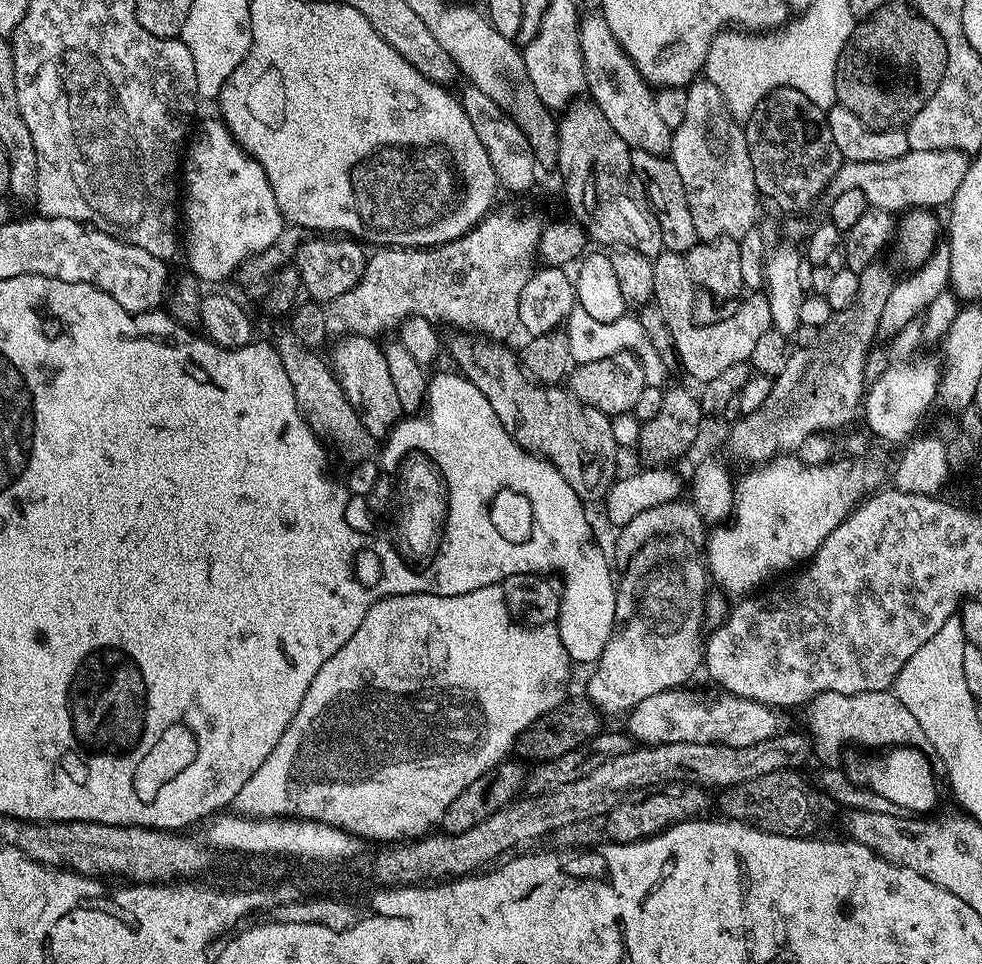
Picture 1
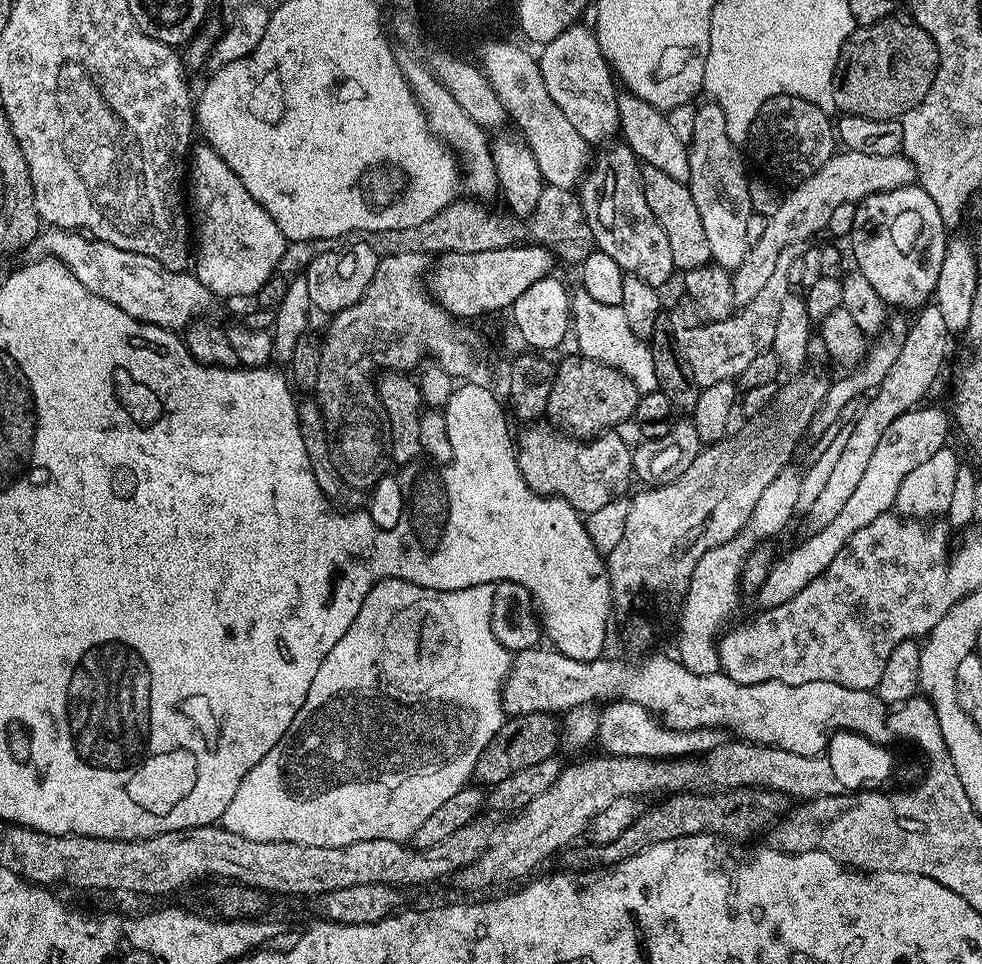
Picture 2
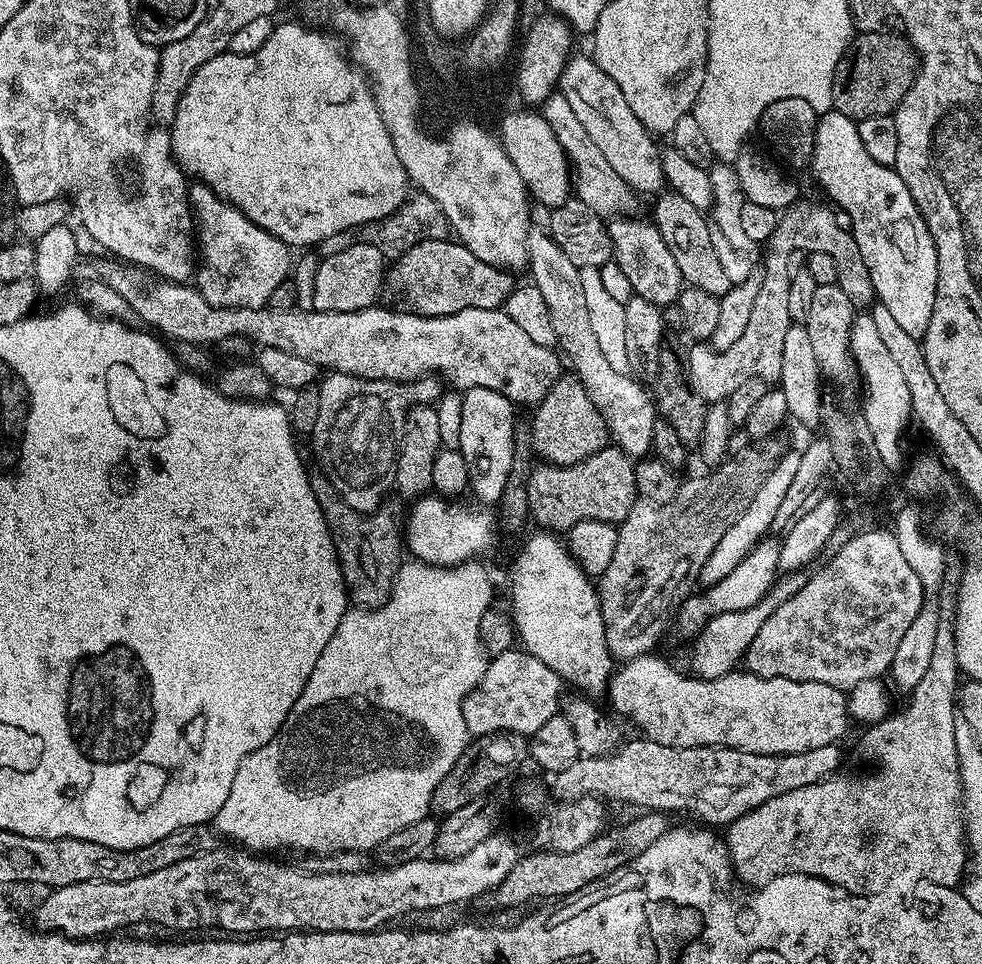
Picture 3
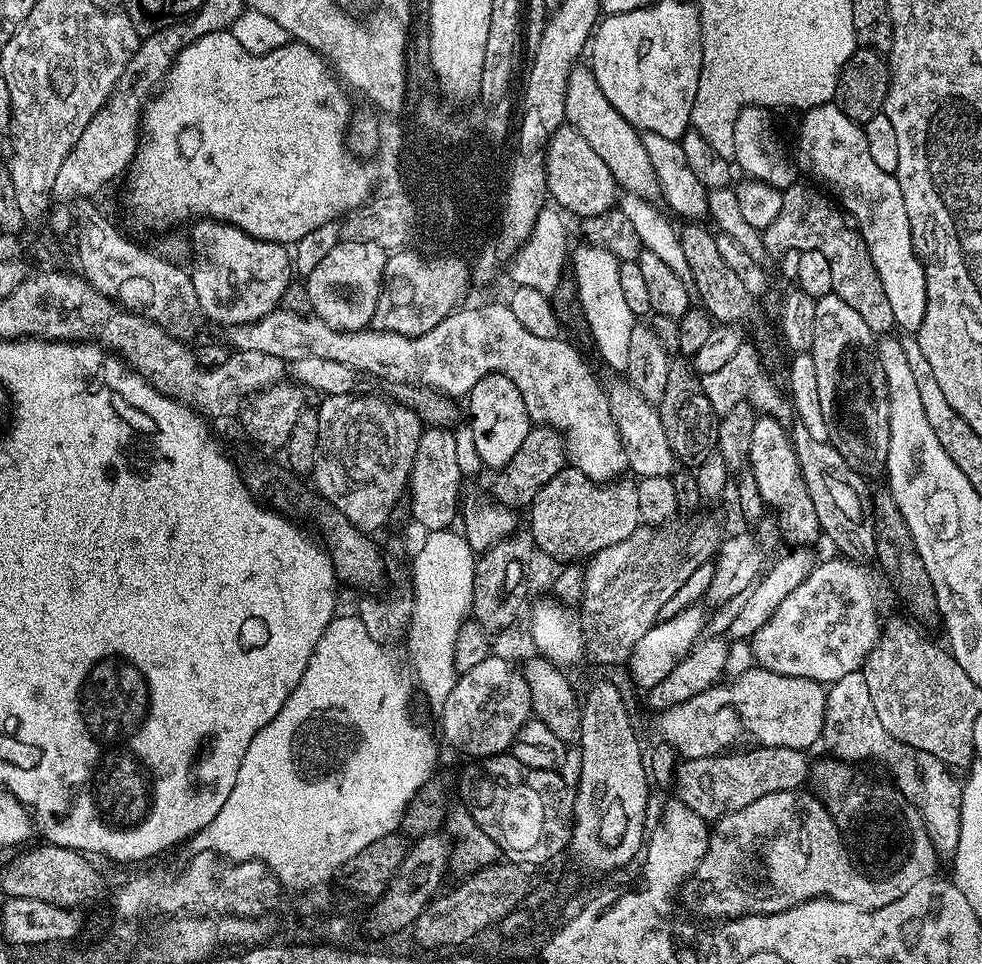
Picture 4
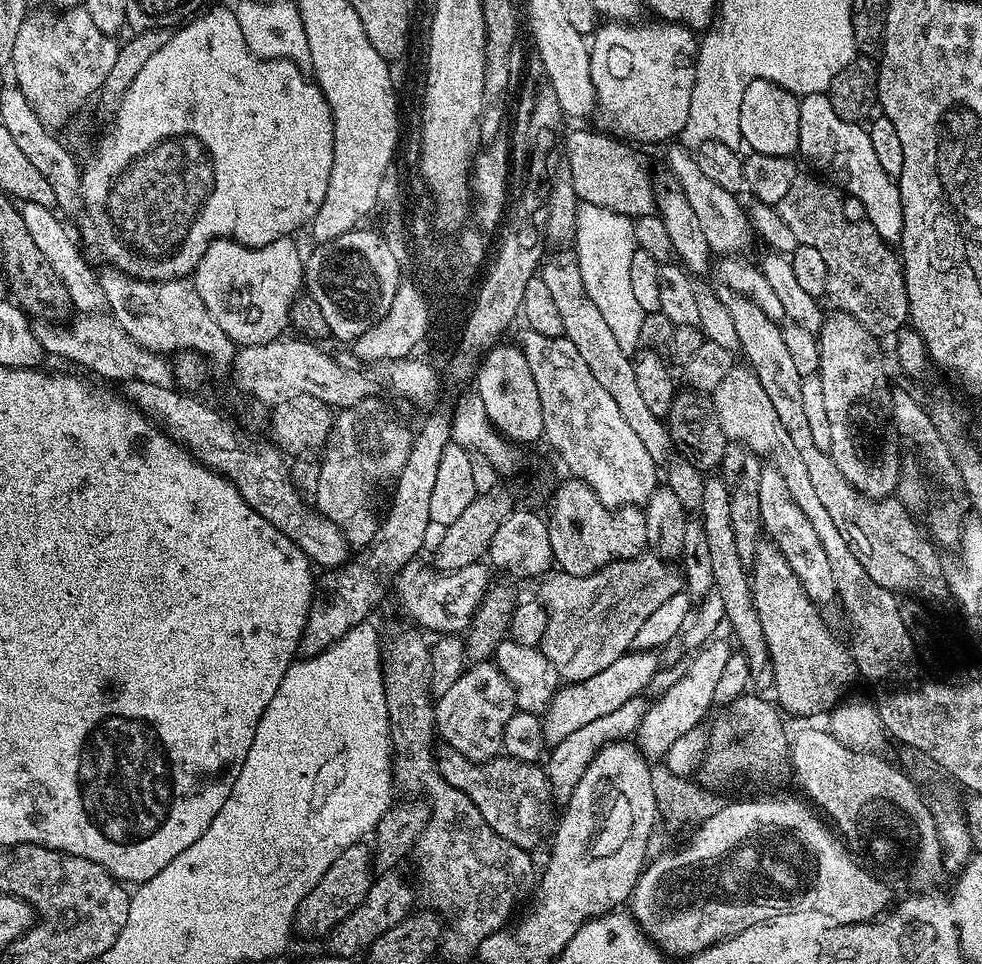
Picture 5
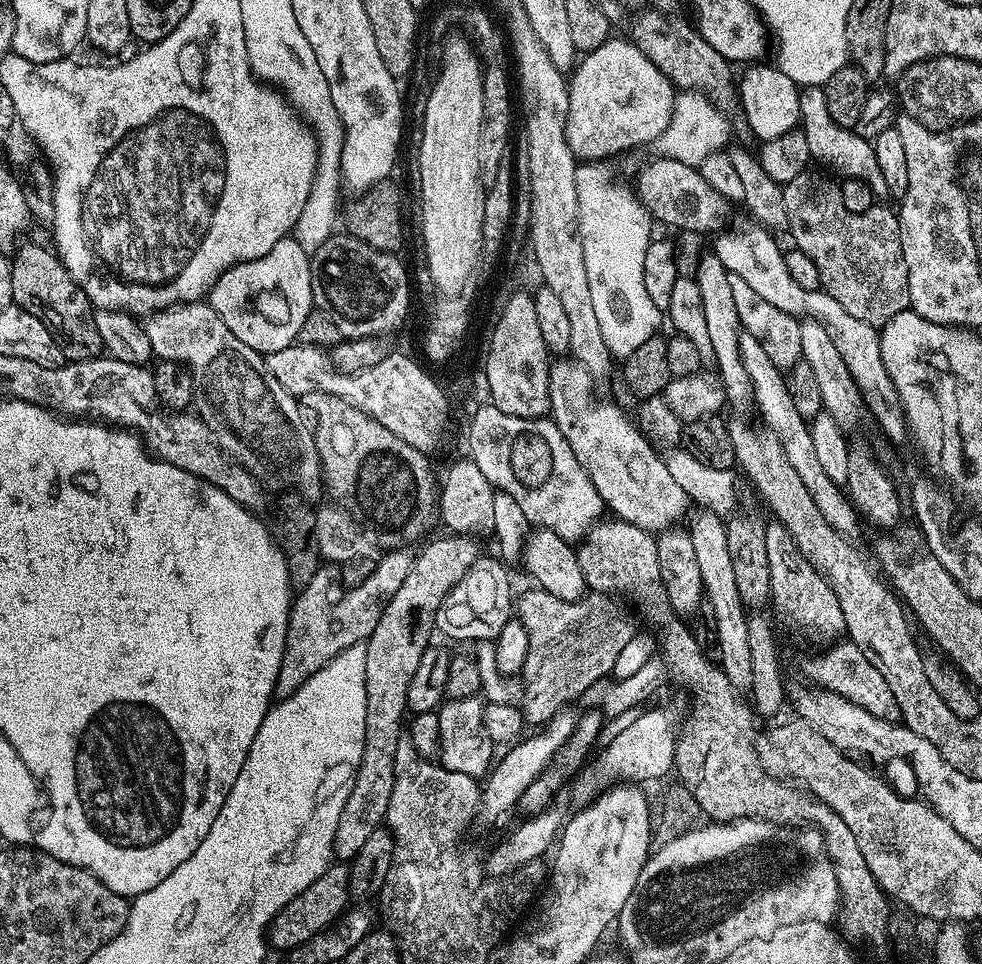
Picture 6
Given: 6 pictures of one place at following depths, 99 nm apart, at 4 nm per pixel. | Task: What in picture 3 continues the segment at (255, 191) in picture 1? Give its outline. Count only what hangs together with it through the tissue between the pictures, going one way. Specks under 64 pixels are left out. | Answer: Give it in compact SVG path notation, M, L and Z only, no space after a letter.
M193 183L188 203L194 213L194 240L198 245L198 267L194 284L202 298L223 308L263 308L270 294L290 276L290 249L262 230L242 210L229 204L207 184Z

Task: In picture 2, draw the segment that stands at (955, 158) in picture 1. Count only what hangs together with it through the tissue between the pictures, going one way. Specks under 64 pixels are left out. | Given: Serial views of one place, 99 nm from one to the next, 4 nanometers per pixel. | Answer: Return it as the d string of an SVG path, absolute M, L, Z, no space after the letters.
M840 150L831 156L816 173L799 181L788 193L783 193L778 210L767 217L766 230L762 238L749 247L746 258L742 258L742 266L732 272L732 303L743 306L750 303L766 286L770 274L774 274L774 266L778 266L782 250L792 245L799 245L800 240L808 240L827 229L830 213L843 204L857 205L868 195L882 191L906 187L916 180L916 168L903 154L887 156L886 154L858 154Z

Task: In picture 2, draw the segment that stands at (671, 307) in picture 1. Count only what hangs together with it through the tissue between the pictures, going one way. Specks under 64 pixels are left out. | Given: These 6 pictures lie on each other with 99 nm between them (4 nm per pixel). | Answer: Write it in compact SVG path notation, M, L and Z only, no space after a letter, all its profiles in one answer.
M778 258L778 266L774 266L766 286L727 320L704 322L697 328L677 331L674 339L678 355L692 383L702 389L714 386L714 382L735 381L754 358L769 351L774 342L774 326L778 326L778 310L782 310L782 302L789 294L790 274L784 271L784 260Z

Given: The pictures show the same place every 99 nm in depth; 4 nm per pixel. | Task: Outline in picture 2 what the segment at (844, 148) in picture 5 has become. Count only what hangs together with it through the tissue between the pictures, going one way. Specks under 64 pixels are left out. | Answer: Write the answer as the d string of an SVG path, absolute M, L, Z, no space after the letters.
M911 184L906 187L898 187L890 191L882 191L878 194L868 195L856 205L854 225L848 237L850 250L856 262L857 271L869 279L870 286L877 291L889 307L922 308L935 293L938 275L942 270L942 262L945 261L945 251L948 249L948 231L944 219L938 211L934 200L926 194L919 184Z

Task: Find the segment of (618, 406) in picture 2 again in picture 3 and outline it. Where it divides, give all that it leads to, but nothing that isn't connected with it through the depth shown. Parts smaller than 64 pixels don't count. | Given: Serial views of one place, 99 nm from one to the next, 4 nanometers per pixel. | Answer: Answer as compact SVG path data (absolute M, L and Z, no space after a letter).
M561 374L534 411L536 413L530 417L532 450L545 465L566 467L580 463L610 444L604 415L595 408L576 375Z

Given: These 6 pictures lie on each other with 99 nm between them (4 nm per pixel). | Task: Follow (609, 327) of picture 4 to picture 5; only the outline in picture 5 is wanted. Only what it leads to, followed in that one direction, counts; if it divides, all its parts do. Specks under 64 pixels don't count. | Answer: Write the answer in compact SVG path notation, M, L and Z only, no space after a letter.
M581 203L576 214L575 244L574 261L580 267L586 294L606 320L606 326L610 326L614 342L618 342L623 352L635 353L645 313L638 306L638 298L634 298L634 290L630 290L630 266L638 256L633 221L617 212L605 212L593 204Z

